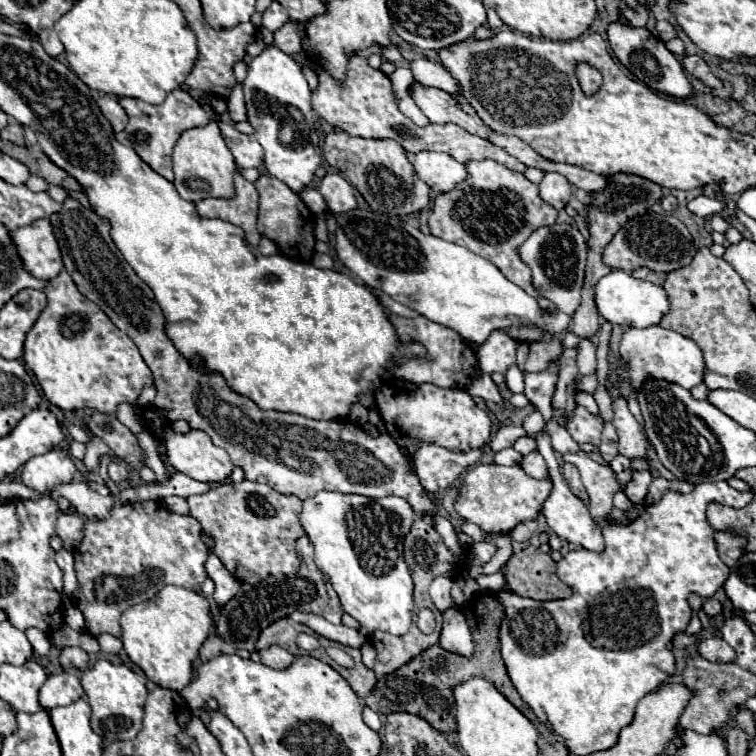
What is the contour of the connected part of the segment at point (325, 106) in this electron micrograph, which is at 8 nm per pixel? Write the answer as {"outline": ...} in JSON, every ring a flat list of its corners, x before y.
{"outline":[[354,55,348,63,348,73,346,73,346,83,338,85,326,71,318,73,320,85,312,93,312,107,314,111,328,121,332,127,338,127,350,135,364,137,364,139,394,139,406,149,406,153,418,153,418,151,442,151,454,157,460,163,470,163,470,161,484,161,492,159,502,165,506,165,512,171,524,173,526,165,522,165,516,157,506,153,502,147,496,147,488,139,482,139,478,135,466,133,466,129,458,125,426,125,418,127,414,125,406,115,400,113,398,109,398,97,392,91,390,79,378,71,372,69,364,57]]}

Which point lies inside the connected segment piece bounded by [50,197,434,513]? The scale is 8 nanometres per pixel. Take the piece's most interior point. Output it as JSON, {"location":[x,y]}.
{"location":[297,456]}

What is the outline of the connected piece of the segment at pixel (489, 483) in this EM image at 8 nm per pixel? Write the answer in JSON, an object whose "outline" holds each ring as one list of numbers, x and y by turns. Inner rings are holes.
{"outline":[[474,465,458,489,454,509,462,519,480,525,486,533,510,533,518,523,538,517,542,503,550,495,548,487,548,481,532,479,520,467]]}

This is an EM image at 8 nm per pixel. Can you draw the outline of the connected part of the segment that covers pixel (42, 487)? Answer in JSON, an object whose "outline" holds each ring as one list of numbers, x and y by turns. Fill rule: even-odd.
{"outline":[[52,449,44,455,32,457,22,467,22,483,38,493,50,493,56,485,70,483,76,467,62,449]]}

